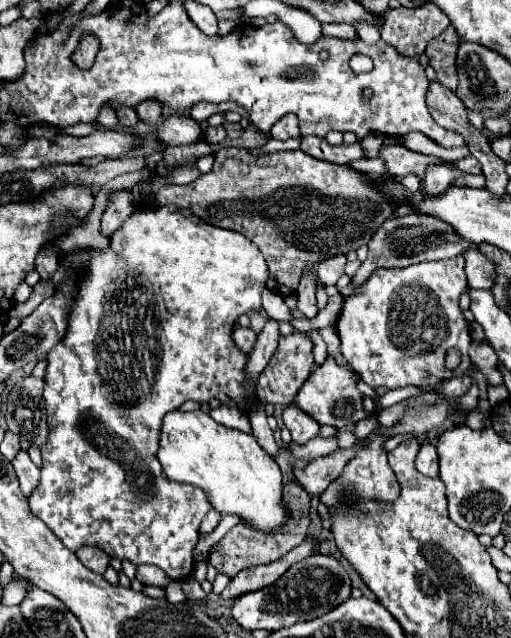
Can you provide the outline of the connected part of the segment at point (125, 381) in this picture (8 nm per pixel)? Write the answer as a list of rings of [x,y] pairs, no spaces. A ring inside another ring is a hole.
[[[142,204],[136,208],[136,212],[130,214],[130,218],[110,236],[108,250],[96,250],[90,248],[86,250],[90,254],[90,260],[86,262],[84,270],[74,278],[76,290],[74,290],[74,302],[70,306],[68,314],[68,328],[66,336],[46,354],[46,376],[44,376],[44,402],[48,410],[48,426],[50,426],[50,436],[48,442],[42,446],[42,480],[38,486],[38,492],[30,496],[30,510],[34,516],[38,516],[62,542],[68,550],[76,552],[78,548],[86,544],[94,544],[106,554],[116,556],[120,560],[130,560],[132,564],[152,564],[158,566],[166,572],[168,578],[172,580],[184,580],[190,576],[194,570],[194,546],[198,542],[198,528],[202,518],[210,512],[212,504],[208,502],[206,494],[192,484],[182,484],[166,478],[162,472],[162,466],[156,458],[158,450],[158,432],[160,432],[160,422],[166,412],[178,410],[180,404],[186,400],[196,400],[196,402],[210,402],[212,398],[218,398],[222,404],[238,406],[244,396],[254,392],[242,380],[242,364],[246,364],[246,354],[242,354],[234,342],[232,342],[232,328],[236,324],[236,318],[240,314],[248,314],[250,310],[258,310],[262,306],[262,290],[266,288],[266,276],[268,268],[264,262],[264,256],[260,250],[242,234],[234,230],[224,230],[218,226],[210,226],[190,210],[180,210],[174,206],[152,206],[152,204]]]

